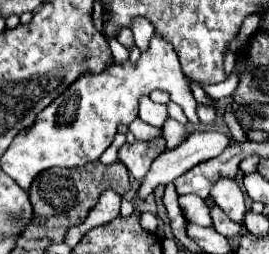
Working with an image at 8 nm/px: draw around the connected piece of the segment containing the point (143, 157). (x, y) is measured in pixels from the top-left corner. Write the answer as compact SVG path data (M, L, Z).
M163 133L157 135L155 139L151 141L135 141L135 143L125 143L121 145L119 149L119 161L123 161L129 169L129 173L137 179L137 181L143 181L145 173L149 171L149 165L151 161L155 161L155 157L159 153L155 153L155 149L165 149L165 137Z

